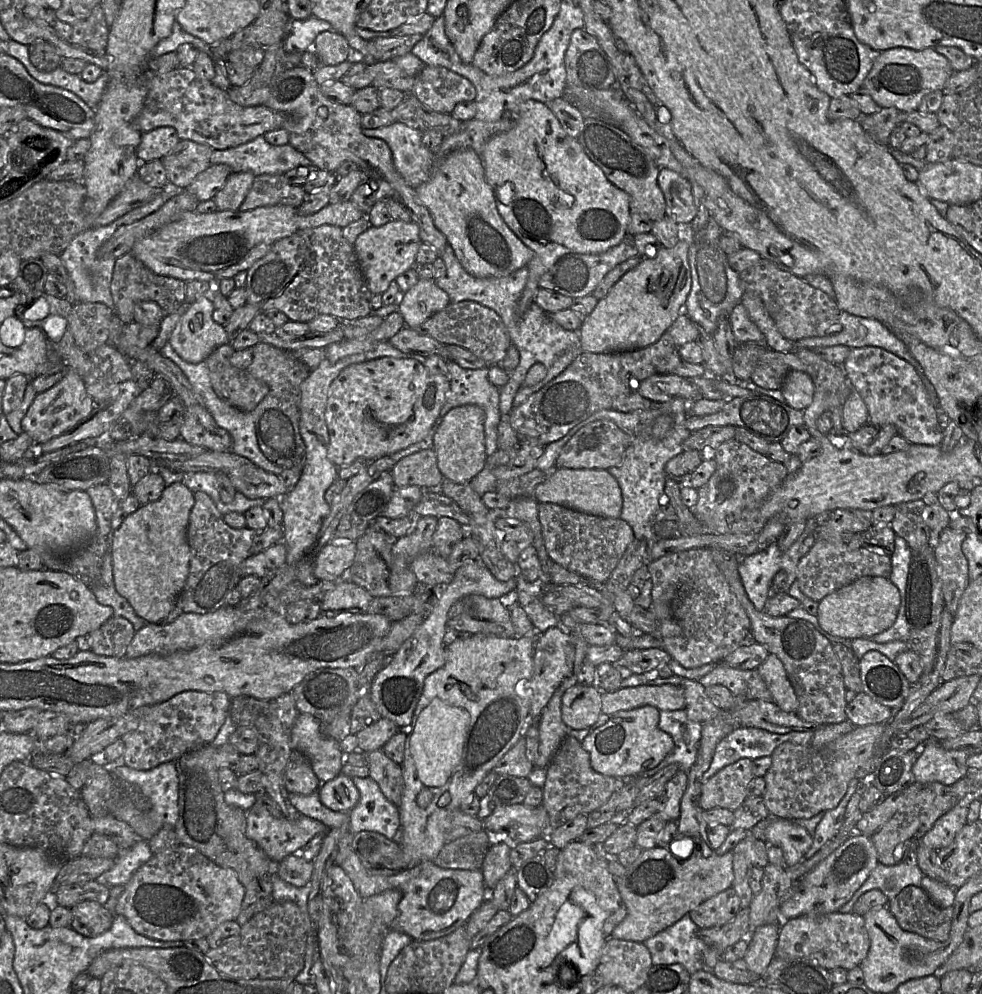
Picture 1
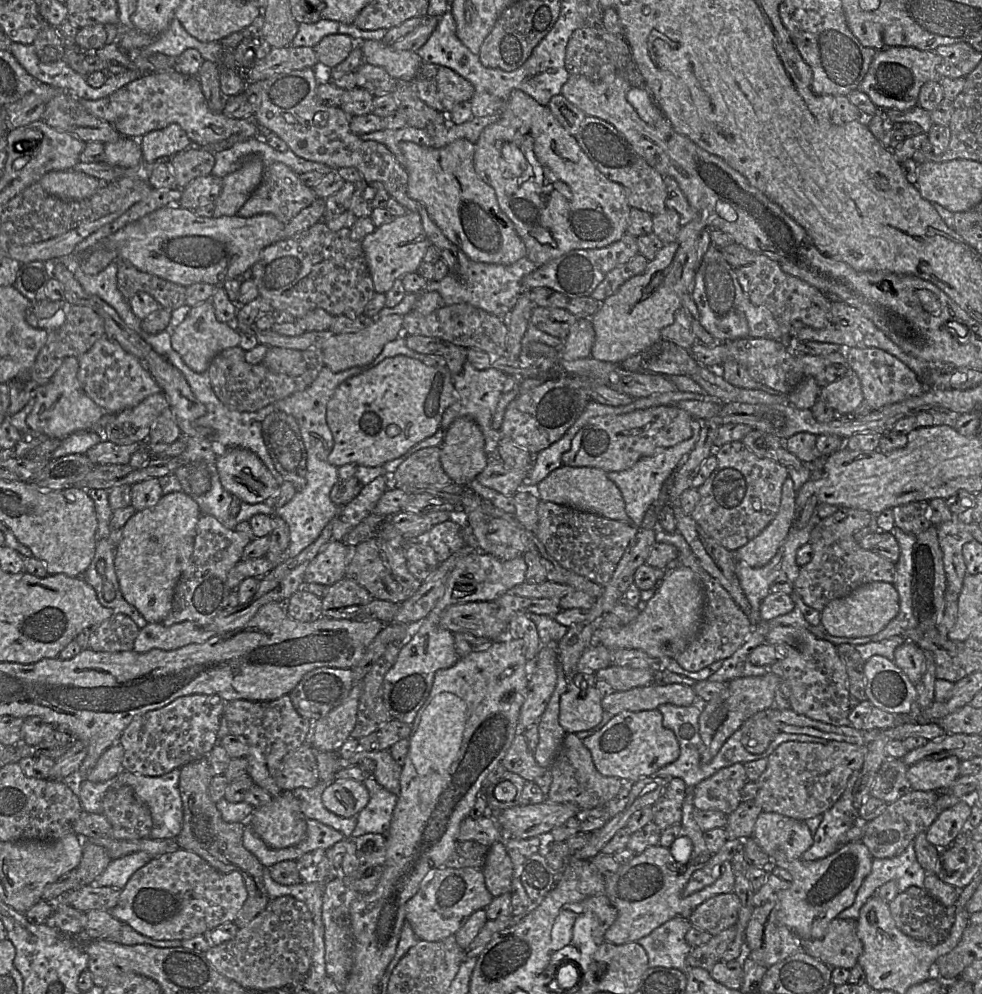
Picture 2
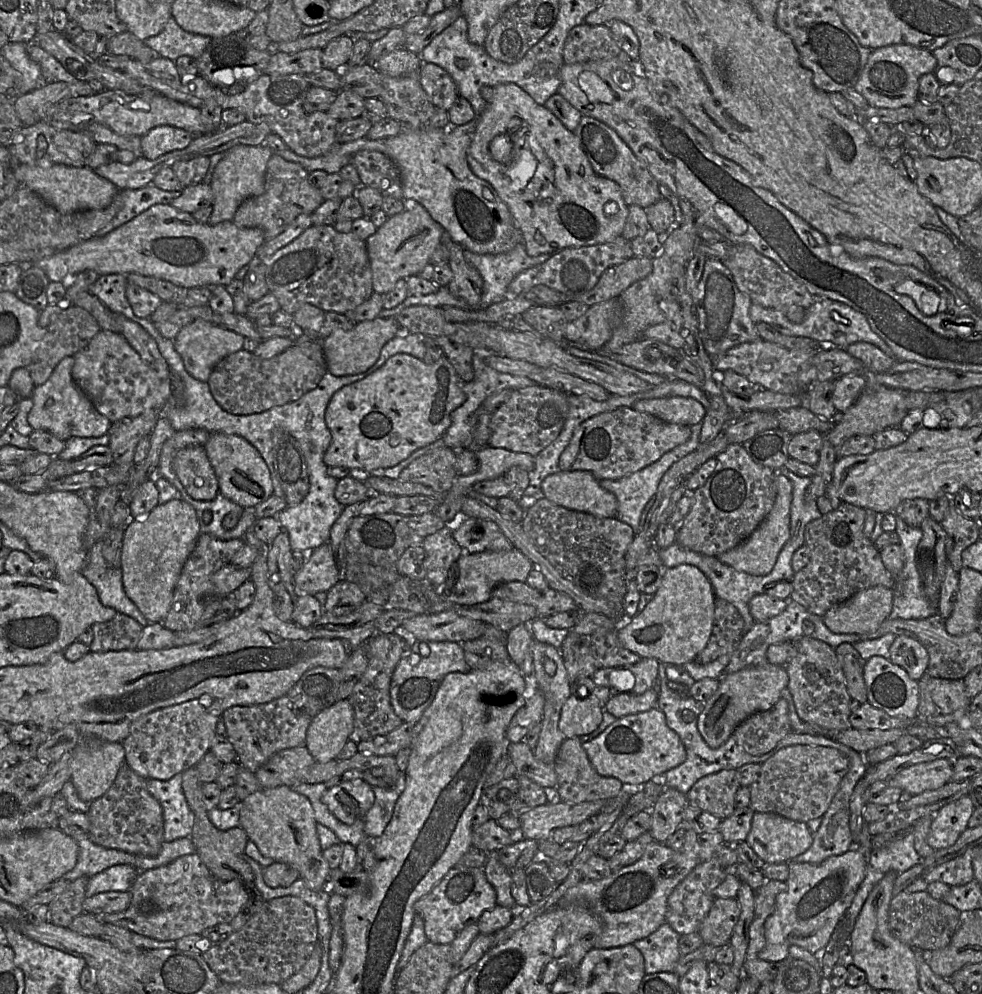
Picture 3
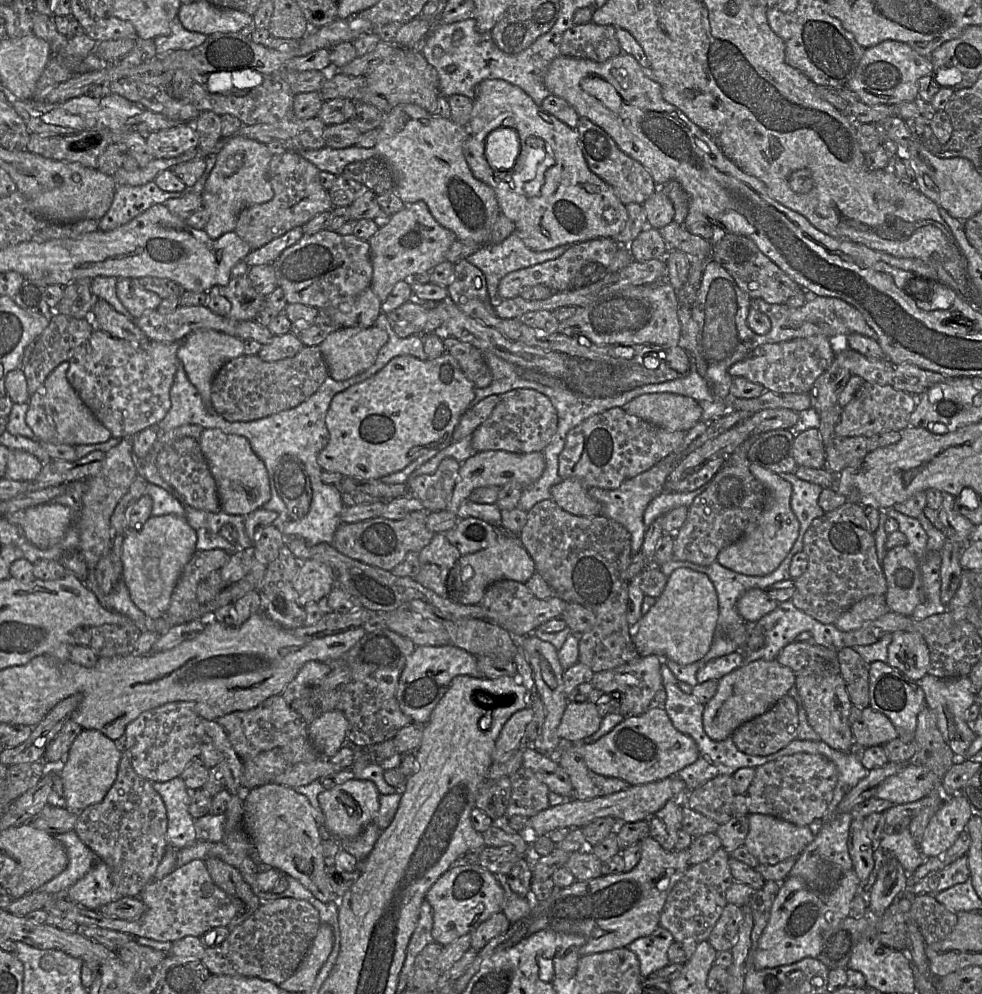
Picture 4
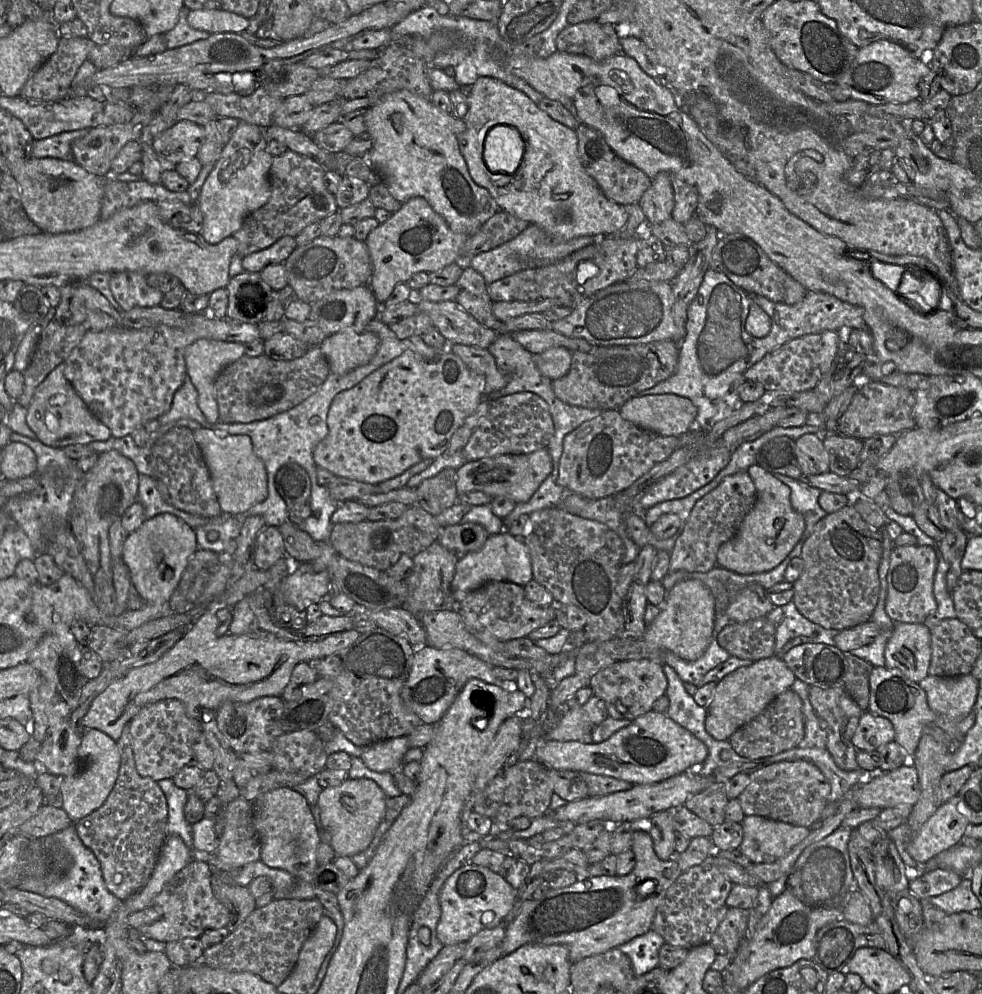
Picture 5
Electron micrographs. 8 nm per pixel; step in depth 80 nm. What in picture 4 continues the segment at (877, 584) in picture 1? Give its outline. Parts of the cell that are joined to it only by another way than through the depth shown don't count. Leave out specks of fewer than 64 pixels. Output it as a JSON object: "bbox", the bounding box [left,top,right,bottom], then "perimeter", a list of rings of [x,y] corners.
{"bbox":[835,595,889,632],"perimeter":[[[871,595],[851,606],[835,622],[835,627],[842,632],[862,628],[868,622],[885,615],[889,610],[885,595]]]}

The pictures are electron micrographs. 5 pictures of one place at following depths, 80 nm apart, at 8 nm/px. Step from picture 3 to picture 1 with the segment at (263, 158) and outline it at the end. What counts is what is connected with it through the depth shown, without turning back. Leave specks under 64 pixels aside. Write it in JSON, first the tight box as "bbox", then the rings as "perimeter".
{"bbox":[214,172,255,211],"perimeter":[[[250,172],[232,173],[214,196],[218,211],[238,211],[255,180]]]}

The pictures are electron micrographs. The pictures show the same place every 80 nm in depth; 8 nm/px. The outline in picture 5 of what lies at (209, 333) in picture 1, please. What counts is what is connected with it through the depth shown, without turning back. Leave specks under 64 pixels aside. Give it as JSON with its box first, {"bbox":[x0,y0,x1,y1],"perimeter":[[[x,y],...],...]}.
{"bbox":[184,339,245,424],"perimeter":[[[198,339],[184,351],[186,373],[198,392],[198,406],[210,424],[219,421],[215,397],[215,380],[224,367],[245,354],[245,345]]]}

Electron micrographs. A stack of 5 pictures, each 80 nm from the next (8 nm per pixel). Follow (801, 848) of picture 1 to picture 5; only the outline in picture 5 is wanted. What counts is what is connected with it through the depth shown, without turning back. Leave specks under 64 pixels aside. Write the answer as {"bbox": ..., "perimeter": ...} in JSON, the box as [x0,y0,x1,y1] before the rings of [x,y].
{"bbox":[739,815,810,863],"perimeter":[[[756,815],[745,816],[741,821],[741,825],[743,828],[743,839],[739,849],[752,863],[772,863],[786,856],[810,833],[810,829],[807,827]]]}

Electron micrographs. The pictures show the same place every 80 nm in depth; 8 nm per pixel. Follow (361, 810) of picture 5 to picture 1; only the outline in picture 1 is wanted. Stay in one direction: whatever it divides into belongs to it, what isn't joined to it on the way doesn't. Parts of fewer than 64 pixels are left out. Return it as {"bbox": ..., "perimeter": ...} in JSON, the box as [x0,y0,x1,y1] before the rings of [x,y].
{"bbox":[319,773,359,812],"perimeter":[[[341,773],[322,784],[319,798],[324,806],[340,812],[349,812],[359,801],[359,791],[349,776]]]}

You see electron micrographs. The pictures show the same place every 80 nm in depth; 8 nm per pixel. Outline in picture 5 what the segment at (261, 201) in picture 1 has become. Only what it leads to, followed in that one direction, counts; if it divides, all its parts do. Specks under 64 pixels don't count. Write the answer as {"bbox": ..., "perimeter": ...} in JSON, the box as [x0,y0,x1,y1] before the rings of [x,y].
{"bbox":[234,150,339,256],"perimeter":[[[287,150],[280,156],[275,156],[269,172],[271,186],[271,197],[266,204],[248,214],[243,220],[241,228],[234,233],[237,240],[239,254],[245,256],[263,250],[284,236],[296,237],[306,226],[313,222],[334,214],[339,210],[334,195],[327,190],[324,184],[326,169],[313,159],[300,155],[294,151]]]}

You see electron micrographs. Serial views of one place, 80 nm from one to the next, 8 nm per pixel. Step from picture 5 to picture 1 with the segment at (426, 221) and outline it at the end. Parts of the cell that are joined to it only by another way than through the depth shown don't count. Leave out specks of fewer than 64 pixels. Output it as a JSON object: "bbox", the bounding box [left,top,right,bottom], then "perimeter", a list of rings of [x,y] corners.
{"bbox":[353,220,421,295],"perimeter":[[[391,220],[380,227],[371,225],[358,236],[353,247],[367,286],[373,295],[382,295],[393,280],[415,266],[421,243],[420,229],[414,221]]]}

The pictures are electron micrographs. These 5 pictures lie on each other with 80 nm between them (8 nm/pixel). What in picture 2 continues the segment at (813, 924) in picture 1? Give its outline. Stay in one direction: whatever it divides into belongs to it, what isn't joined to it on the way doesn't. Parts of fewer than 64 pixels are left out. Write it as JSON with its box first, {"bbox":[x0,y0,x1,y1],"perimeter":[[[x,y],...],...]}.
{"bbox":[800,917,863,970],"perimeter":[[[836,917],[821,939],[800,939],[802,951],[831,968],[848,970],[858,964],[863,944],[857,935],[857,920]]]}

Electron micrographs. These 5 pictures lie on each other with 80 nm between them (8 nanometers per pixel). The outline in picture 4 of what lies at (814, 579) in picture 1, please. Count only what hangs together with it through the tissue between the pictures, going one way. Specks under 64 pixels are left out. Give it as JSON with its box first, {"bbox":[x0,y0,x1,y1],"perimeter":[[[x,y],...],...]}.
{"bbox":[794,501,887,624],"perimeter":[[[848,501],[841,507],[826,512],[813,520],[804,534],[803,551],[808,556],[806,571],[794,579],[794,606],[823,624],[835,624],[851,606],[871,595],[885,595],[887,582],[876,551],[874,532],[869,530],[864,506],[859,501]]]}

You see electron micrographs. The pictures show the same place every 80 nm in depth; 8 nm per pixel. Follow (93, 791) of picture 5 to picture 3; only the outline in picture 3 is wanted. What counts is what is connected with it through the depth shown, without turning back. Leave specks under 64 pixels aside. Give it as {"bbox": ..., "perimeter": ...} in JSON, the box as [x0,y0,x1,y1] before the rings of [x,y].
{"bbox":[71,737,125,803],"perimeter":[[[81,737],[72,750],[71,777],[78,797],[91,803],[101,797],[112,785],[125,761],[125,750],[120,742],[104,741],[96,737]]]}

